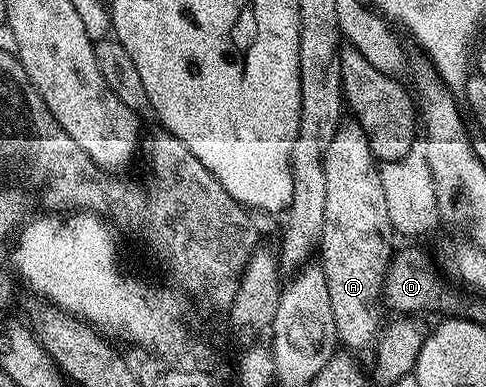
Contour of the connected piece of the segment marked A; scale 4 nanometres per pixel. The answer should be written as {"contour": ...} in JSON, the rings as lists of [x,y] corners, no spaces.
{"contour":[[[347,118],[342,121],[325,153],[324,170],[325,218],[317,260],[327,275],[339,344],[355,354],[370,353],[381,331],[379,304],[393,255],[393,233],[389,210],[385,206],[385,186],[379,177],[380,165],[371,153],[367,135],[358,120]]]}

